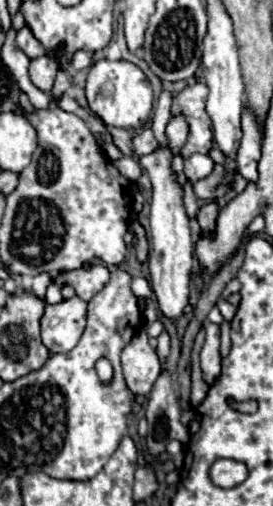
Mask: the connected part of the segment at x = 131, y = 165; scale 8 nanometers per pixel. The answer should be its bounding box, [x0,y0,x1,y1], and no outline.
[113,157,141,181]

